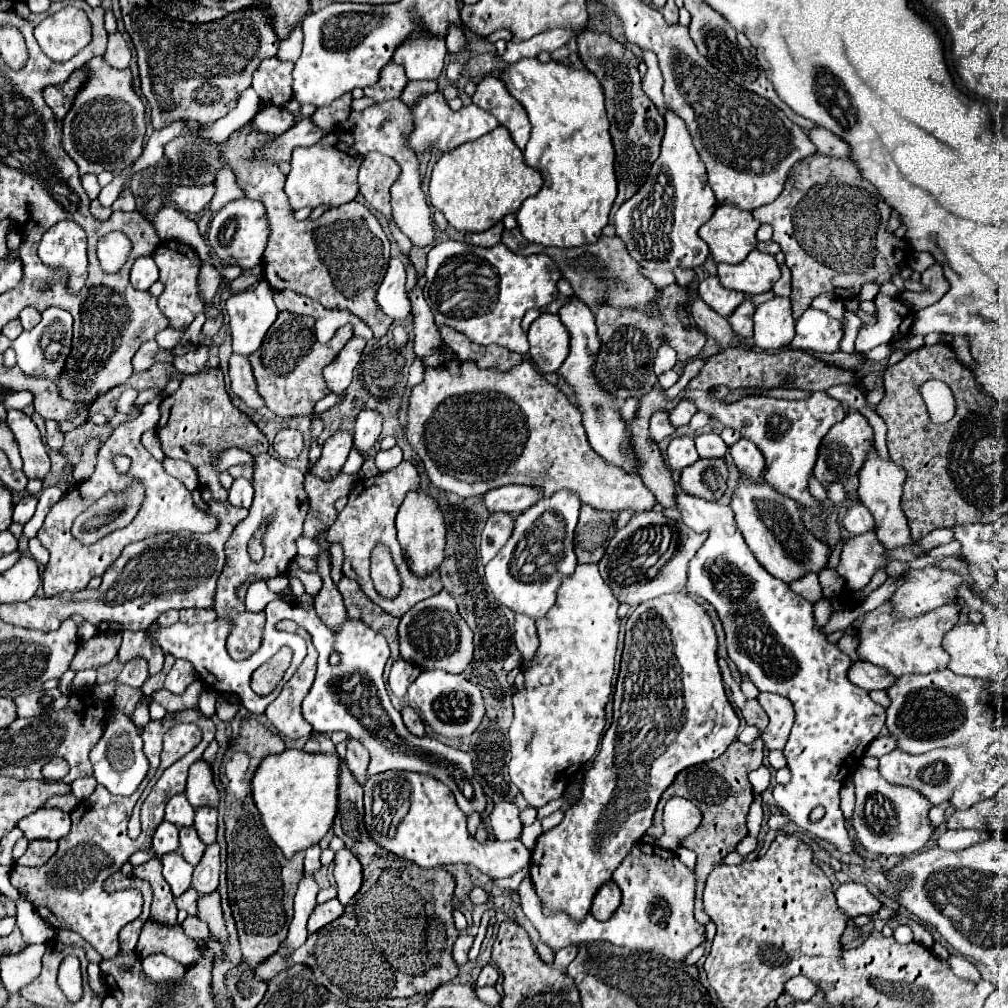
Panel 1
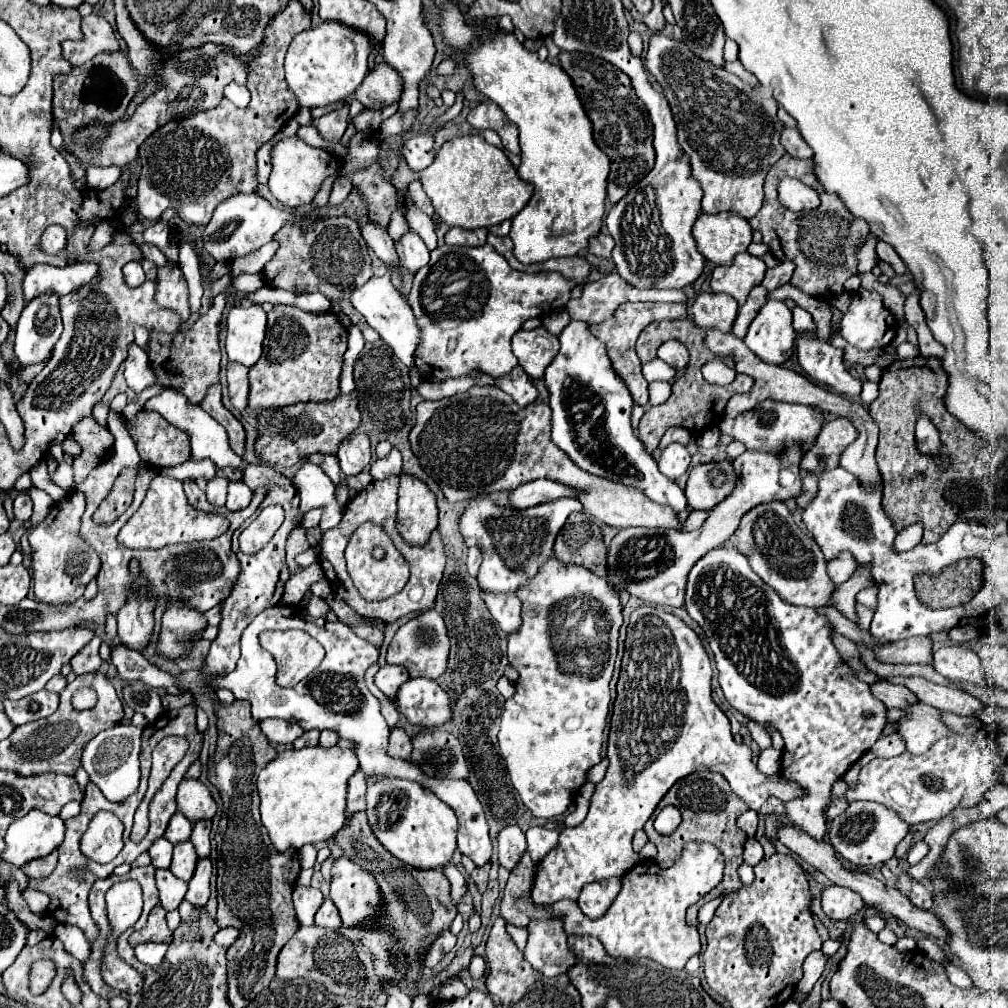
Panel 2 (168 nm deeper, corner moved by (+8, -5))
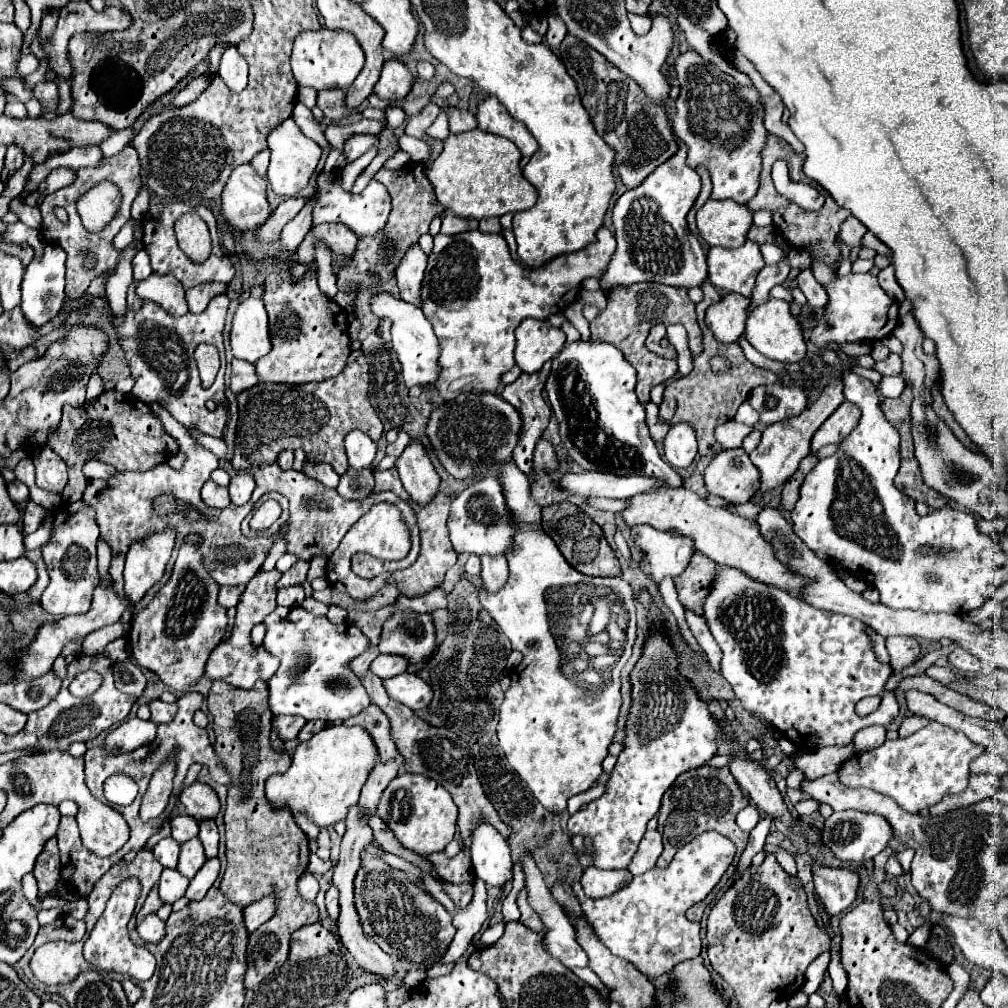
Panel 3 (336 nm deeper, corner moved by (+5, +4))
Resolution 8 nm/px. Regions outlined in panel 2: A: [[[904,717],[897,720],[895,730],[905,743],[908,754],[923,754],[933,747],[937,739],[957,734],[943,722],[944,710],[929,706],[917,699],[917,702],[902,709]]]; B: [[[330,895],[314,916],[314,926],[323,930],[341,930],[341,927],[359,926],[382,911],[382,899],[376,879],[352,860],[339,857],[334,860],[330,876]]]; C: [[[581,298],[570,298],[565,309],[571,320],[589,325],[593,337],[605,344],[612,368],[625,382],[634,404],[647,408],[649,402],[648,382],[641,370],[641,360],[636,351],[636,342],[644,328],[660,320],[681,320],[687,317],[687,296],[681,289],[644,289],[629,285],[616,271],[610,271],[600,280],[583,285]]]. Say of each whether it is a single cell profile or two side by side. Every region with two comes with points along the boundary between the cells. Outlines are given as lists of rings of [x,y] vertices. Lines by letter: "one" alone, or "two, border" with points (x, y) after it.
A: one
B: two, border (328, 898), (336, 907), (342, 926)
C: two, border (686, 303), (682, 301), (629, 300), (625, 301), (610, 317), (589, 325)

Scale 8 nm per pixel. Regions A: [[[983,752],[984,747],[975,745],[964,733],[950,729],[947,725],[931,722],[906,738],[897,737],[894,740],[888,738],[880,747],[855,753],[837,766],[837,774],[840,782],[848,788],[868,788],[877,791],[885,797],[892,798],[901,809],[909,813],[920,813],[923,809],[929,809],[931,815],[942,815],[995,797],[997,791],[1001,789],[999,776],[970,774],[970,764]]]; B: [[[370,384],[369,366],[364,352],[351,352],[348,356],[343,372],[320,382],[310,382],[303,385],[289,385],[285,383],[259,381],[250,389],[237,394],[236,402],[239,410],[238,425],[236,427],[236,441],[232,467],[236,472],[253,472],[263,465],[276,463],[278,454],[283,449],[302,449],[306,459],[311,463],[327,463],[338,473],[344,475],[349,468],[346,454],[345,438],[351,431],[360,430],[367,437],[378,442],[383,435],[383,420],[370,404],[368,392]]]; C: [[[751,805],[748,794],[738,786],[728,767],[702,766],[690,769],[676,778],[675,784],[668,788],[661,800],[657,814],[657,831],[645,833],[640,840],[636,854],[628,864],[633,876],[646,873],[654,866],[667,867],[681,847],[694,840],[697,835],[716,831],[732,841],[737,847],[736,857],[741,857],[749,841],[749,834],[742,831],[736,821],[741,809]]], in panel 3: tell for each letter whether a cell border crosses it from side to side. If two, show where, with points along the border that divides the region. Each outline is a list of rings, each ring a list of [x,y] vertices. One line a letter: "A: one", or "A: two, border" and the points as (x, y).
A: two, border (971, 774), (968, 777), (967, 785), (962, 790), (945, 795), (928, 808)
B: one
C: two, border (655, 831), (662, 840), (661, 852), (655, 860), (656, 865)

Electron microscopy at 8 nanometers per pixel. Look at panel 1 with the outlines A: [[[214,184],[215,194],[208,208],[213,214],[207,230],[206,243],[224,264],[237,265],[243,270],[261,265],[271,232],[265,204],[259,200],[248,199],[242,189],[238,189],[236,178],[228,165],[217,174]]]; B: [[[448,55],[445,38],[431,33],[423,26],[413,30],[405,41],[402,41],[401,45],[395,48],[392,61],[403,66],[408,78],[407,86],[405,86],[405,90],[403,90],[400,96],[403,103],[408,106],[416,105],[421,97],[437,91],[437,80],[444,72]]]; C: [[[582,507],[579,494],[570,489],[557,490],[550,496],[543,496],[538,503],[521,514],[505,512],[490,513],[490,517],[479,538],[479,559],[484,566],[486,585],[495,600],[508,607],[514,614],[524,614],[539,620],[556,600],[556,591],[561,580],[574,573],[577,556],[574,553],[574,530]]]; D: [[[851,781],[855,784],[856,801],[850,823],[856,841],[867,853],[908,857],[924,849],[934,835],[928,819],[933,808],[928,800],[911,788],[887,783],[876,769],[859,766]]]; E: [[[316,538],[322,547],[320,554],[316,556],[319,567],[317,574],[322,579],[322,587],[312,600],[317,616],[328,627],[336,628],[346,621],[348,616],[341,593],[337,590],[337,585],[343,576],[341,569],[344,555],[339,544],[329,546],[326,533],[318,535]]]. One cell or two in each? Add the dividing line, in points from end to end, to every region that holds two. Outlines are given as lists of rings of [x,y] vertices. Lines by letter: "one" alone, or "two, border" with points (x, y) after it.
A: two, border (245, 196), (229, 200), (213, 213)
B: two, border (436, 80), (428, 81), (424, 79), (408, 82)
C: two, border (515, 515), (512, 530), (505, 543), (496, 555), (483, 565)
D: one
E: two, border (330, 546), (327, 549), (329, 576), (336, 585)

